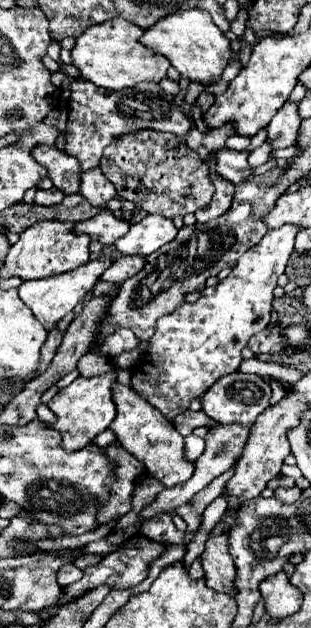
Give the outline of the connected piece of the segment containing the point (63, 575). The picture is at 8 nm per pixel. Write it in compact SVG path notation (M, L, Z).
M64 564L64 566L58 570L58 582L64 584L64 586L78 582L80 576L82 576L82 570L76 568L74 564Z

